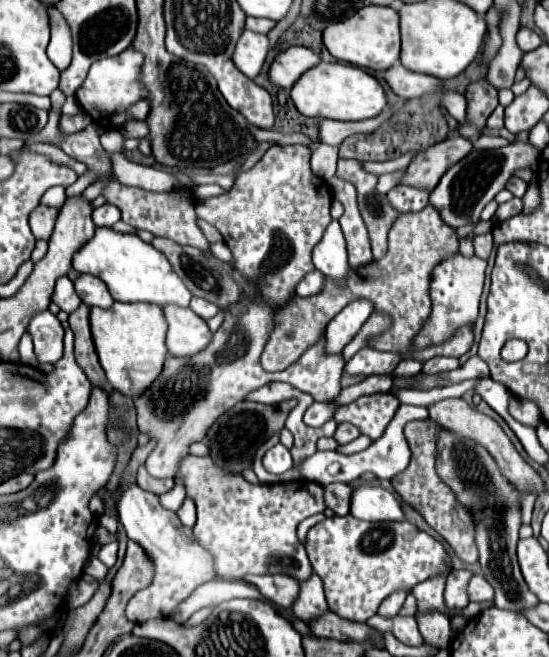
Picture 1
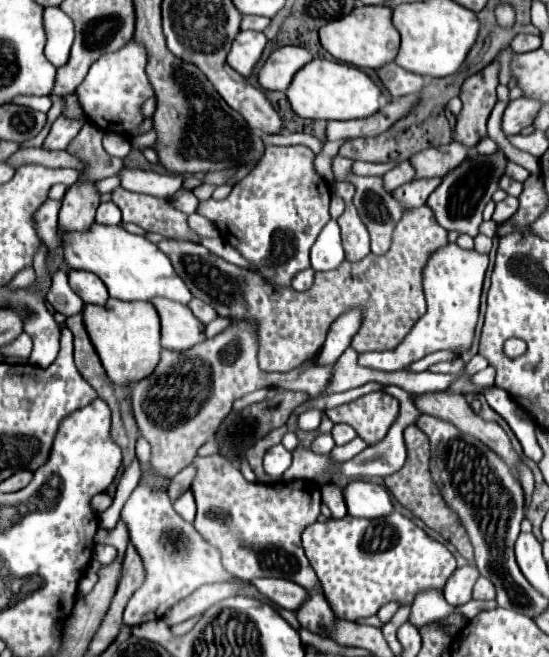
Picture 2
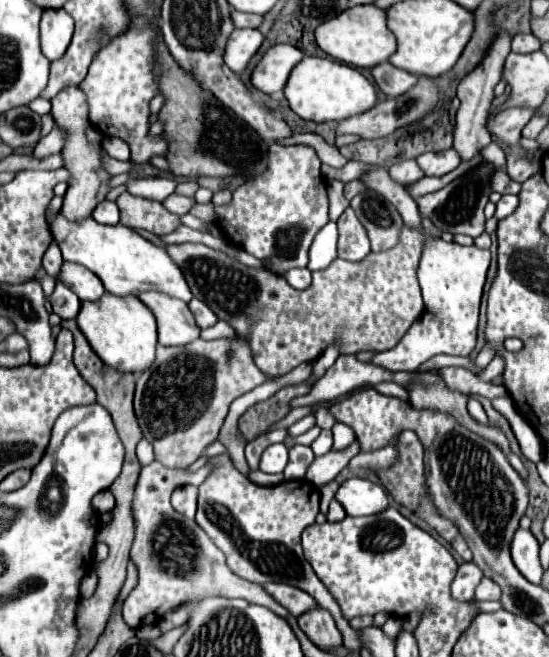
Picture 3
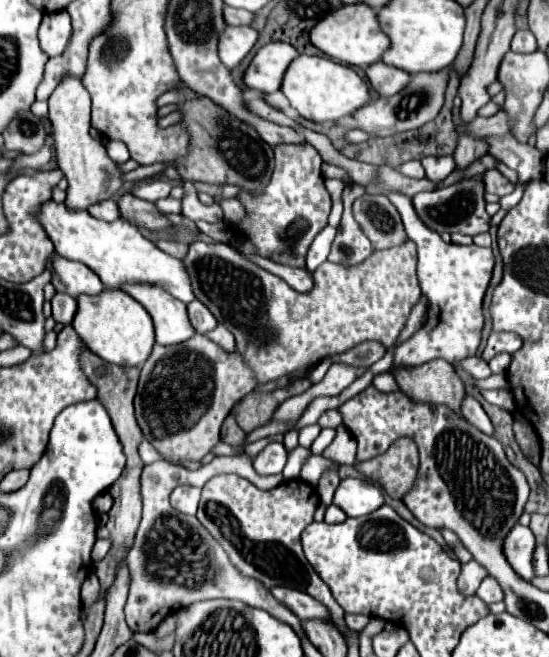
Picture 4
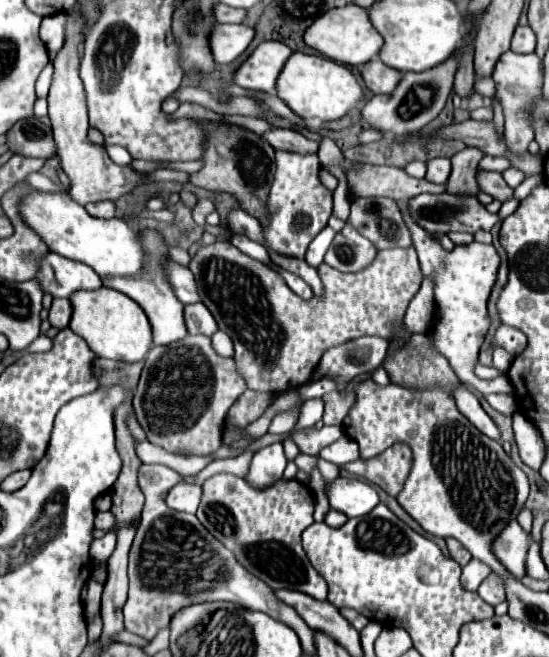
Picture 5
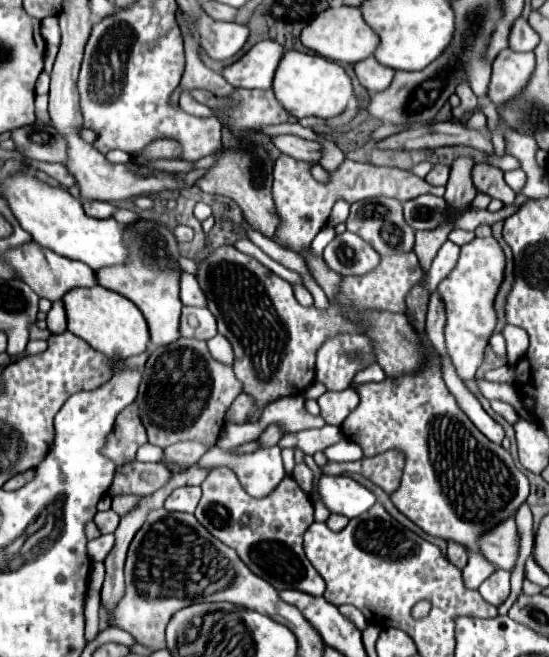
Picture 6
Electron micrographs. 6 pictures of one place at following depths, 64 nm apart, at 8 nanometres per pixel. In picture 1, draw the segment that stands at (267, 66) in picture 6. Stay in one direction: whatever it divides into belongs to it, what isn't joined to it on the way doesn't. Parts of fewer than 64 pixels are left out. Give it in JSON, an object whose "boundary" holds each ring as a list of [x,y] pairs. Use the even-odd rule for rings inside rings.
{"boundary":[[[290,46],[284,52],[280,52],[274,62],[270,64],[268,70],[268,80],[280,88],[290,90],[292,84],[312,66],[316,66],[320,62],[320,58],[304,48],[304,46]]]}

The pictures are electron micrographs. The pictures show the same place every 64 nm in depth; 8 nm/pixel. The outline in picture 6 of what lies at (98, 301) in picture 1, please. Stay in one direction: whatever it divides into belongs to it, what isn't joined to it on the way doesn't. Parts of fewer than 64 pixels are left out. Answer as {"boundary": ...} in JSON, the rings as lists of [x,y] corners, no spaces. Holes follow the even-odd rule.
{"boundary":[[[36,242],[32,244],[24,244],[20,248],[12,248],[8,252],[4,252],[2,260],[8,260],[8,264],[12,264],[12,268],[16,268],[16,272],[20,272],[18,280],[24,280],[32,286],[32,290],[40,296],[40,298],[48,298],[50,302],[60,300],[68,290],[78,288],[78,286],[94,286],[96,284],[96,276],[94,270],[88,268],[84,262],[78,260],[68,260]]]}

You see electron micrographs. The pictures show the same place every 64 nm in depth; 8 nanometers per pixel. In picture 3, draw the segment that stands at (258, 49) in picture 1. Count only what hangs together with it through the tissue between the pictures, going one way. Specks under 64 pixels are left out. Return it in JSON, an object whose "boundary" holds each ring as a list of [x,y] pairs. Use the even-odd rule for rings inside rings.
{"boundary":[[[252,28],[232,30],[232,36],[228,36],[228,46],[224,50],[224,64],[232,68],[232,72],[240,74],[260,48],[262,40],[264,36],[258,30]]]}

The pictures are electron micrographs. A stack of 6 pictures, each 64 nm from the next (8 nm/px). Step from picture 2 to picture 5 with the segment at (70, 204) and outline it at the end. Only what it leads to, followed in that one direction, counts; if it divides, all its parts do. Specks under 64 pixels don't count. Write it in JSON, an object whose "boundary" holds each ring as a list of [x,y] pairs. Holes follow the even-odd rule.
{"boundary":[[[68,14],[66,42],[64,42],[64,48],[54,58],[54,76],[52,76],[52,86],[48,94],[48,116],[54,130],[54,140],[58,146],[60,166],[72,182],[68,194],[72,196],[72,200],[86,206],[90,202],[100,202],[100,200],[118,200],[120,196],[132,192],[134,188],[144,186],[146,174],[140,174],[132,170],[130,166],[114,164],[102,146],[96,146],[86,138],[86,132],[88,132],[86,94],[84,94],[82,80],[78,76],[82,44],[84,44],[84,20],[76,20],[76,16]]]}

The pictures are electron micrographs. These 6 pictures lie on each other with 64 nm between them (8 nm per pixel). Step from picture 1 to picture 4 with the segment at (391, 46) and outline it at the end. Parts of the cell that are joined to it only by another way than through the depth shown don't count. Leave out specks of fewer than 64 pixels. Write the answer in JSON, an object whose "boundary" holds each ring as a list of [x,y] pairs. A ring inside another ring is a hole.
{"boundary":[[[348,4],[348,6],[338,8],[336,12],[330,12],[328,16],[324,16],[324,20],[320,20],[310,30],[310,42],[318,50],[322,50],[326,56],[330,56],[342,64],[360,66],[360,68],[368,68],[370,64],[378,62],[390,46],[388,36],[380,30],[376,12],[366,4]]]}

